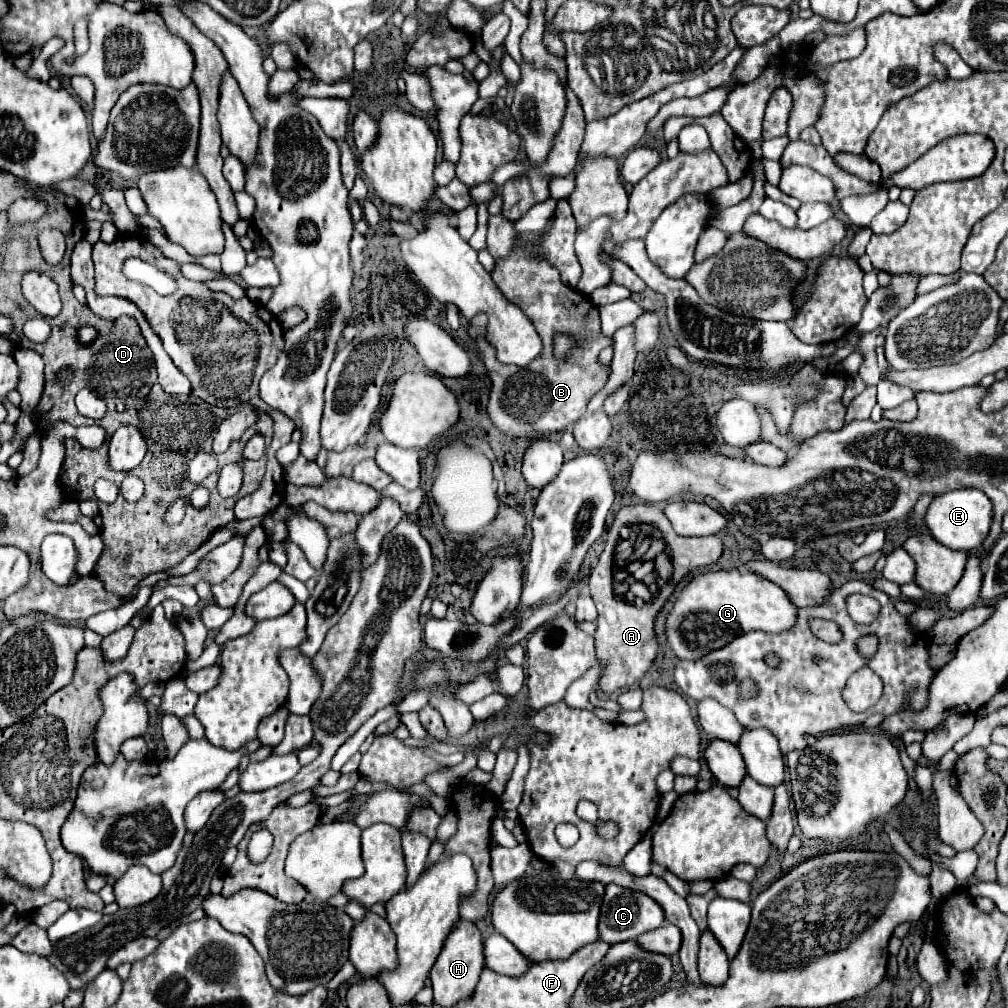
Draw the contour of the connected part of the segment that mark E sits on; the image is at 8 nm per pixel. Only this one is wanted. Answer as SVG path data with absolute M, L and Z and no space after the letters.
M955 489L955 491L947 491L943 495L935 495L925 517L923 517L923 521L929 529L929 533L941 545L957 549L957 551L975 551L981 547L983 539L989 533L991 517L993 517L991 501L987 499L987 495L983 495L983 491Z

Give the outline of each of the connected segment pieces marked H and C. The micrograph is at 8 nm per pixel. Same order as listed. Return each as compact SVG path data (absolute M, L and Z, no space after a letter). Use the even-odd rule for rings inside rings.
M459 919L455 925L455 931L447 935L447 943L443 943L443 951L439 953L439 959L435 961L435 967L431 969L431 981L433 981L433 993L435 1003L443 1007L451 1007L457 1001L469 997L479 981L479 973L483 971L483 939L481 931L473 921Z
M619 885L605 887L605 897L603 897L601 915L599 915L599 941L605 941L609 945L631 941L633 937L637 937L641 933L661 927L663 921L665 921L663 911L659 909L659 905L655 901L651 901L651 897L647 897L639 891L619 887Z

